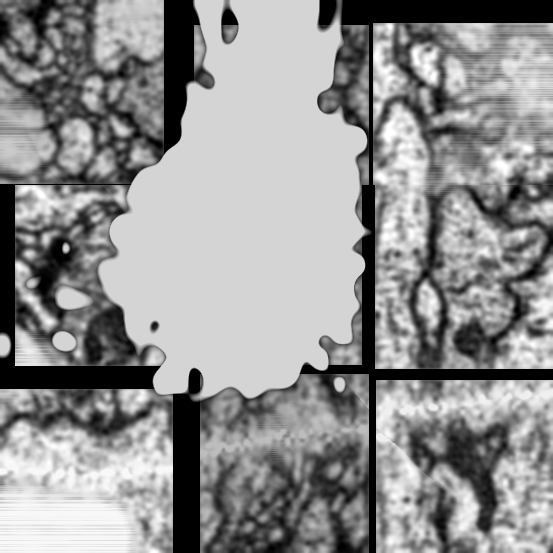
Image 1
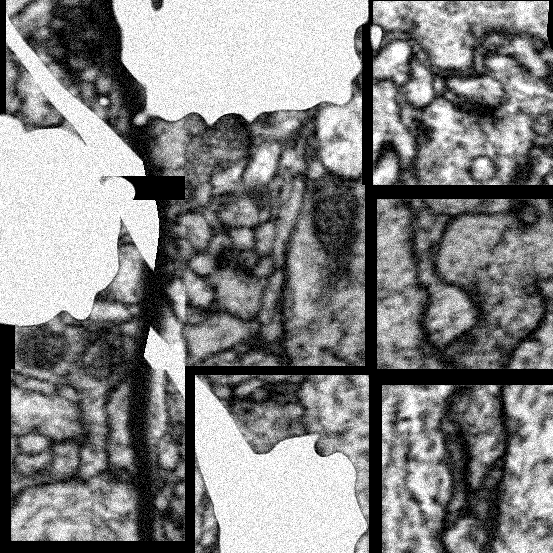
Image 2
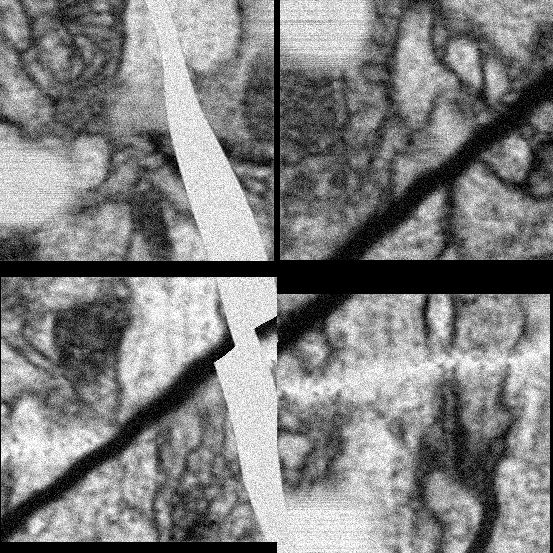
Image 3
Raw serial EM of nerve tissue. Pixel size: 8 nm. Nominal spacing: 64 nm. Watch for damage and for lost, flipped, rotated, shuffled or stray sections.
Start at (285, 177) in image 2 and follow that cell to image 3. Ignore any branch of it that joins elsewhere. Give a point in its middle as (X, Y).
(358, 153)

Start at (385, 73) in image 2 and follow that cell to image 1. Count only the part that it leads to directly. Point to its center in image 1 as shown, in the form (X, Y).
(424, 58)

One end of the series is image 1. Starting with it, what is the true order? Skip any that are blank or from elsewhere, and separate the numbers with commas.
1, 3, 2

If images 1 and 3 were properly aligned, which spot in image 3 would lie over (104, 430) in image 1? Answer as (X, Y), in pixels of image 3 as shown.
(112, 409)

